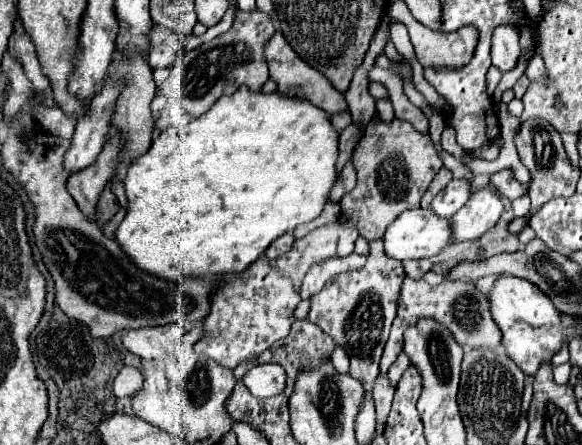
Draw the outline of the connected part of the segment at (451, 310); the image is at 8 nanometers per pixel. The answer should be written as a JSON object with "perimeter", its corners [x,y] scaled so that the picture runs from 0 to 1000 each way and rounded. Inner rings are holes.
{"perimeter":[[[698,622],[691,636],[691,658],[684,676],[684,703],[670,739],[670,757],[663,766],[656,807],[653,807],[653,843],[663,843],[670,820],[680,811],[680,802],[691,793],[691,771],[694,771],[694,744],[711,735],[718,717],[746,717],[759,735],[766,735],[780,766],[790,780],[801,784],[821,784],[821,780],[838,780],[838,784],[856,784],[863,775],[863,744],[856,739],[852,721],[845,717],[842,703],[842,672],[818,649],[814,636],[808,631],[763,631],[749,645],[735,640],[732,631],[711,631]]]}

